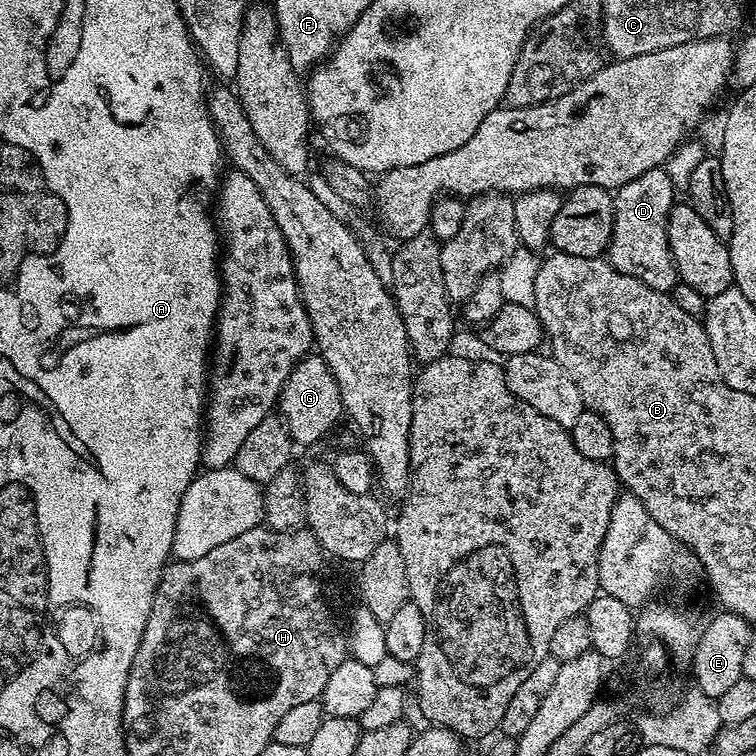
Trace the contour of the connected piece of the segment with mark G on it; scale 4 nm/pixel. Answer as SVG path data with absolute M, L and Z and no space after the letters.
M318 354L305 356L291 371L290 378L280 392L278 412L285 421L288 435L299 447L316 443L333 428L340 416L343 417L341 391L338 390L337 380Z

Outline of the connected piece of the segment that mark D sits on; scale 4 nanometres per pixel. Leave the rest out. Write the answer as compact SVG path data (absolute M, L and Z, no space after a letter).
M661 166L654 170L646 170L646 174L638 174L630 182L626 182L614 192L614 226L612 237L606 249L606 259L612 263L614 270L622 274L630 274L630 278L638 278L650 290L671 293L672 287L678 283L676 263L670 254L668 241L668 219L672 205L677 203L676 188L672 185L672 176L667 167Z

